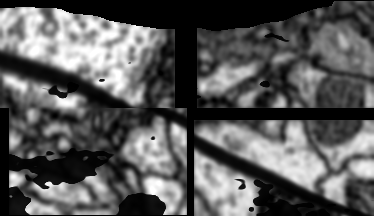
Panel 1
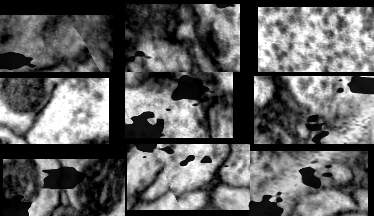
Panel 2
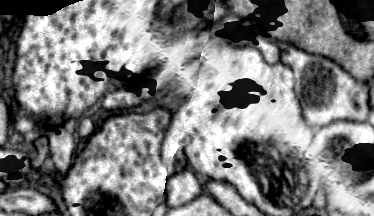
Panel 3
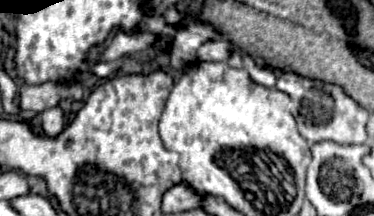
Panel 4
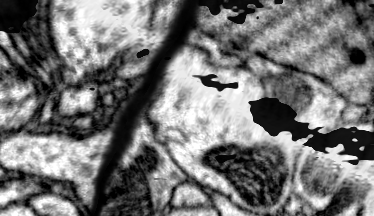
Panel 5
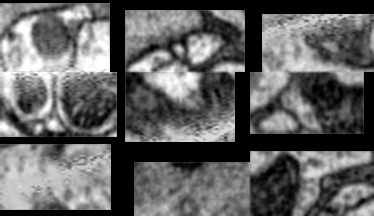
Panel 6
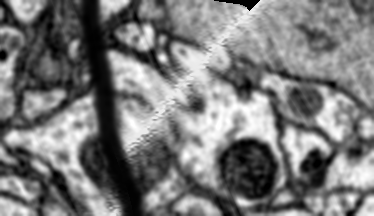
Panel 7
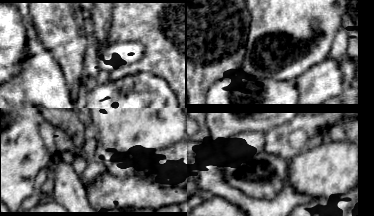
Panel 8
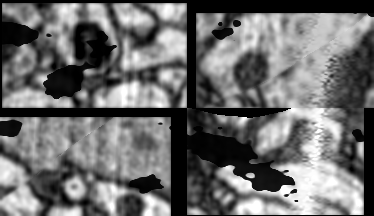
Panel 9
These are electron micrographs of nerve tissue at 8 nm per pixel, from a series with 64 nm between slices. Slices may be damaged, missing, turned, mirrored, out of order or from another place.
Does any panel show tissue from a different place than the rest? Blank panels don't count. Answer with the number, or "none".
8

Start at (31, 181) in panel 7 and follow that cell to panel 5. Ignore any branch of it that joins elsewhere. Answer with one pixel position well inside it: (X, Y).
(58, 208)

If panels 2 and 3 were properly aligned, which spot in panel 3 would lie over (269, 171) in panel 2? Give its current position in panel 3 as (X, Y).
(115, 174)

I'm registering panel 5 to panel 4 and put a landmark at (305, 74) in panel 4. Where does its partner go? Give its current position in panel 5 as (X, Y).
(275, 57)

